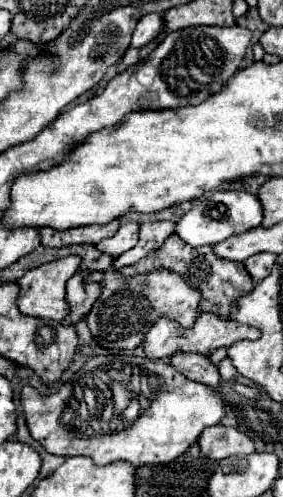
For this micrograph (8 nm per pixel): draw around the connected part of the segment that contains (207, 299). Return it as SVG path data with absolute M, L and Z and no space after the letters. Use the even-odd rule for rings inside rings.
M171 234L165 244L161 248L157 248L155 252L151 252L149 256L145 256L143 260L139 260L133 266L121 268L123 276L137 276L137 274L145 274L145 272L155 272L155 270L171 270L183 276L183 280L191 286L197 288L201 292L201 302L199 302L199 312L213 312L219 318L229 318L229 308L231 302L237 296L245 296L253 290L253 280L249 276L249 272L245 270L245 266L241 262L233 262L233 260L223 260L217 258L211 250L211 246L201 246L201 248L193 248L189 244L185 244L179 236Z

